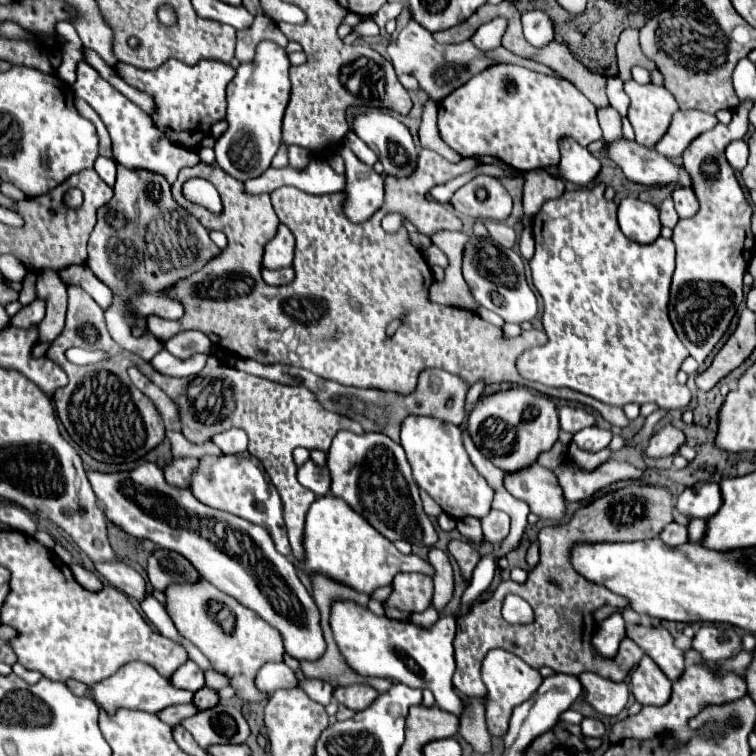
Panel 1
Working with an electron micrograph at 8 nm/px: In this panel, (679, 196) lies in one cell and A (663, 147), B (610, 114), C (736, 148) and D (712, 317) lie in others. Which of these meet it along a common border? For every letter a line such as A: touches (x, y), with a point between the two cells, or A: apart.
A: apart
B: apart
C: apart
D: touches (698, 202)

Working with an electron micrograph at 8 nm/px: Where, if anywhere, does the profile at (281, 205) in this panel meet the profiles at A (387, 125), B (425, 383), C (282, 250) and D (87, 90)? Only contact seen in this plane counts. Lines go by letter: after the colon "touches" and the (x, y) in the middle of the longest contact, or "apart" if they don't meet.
A: touches (407, 174)
B: touches (359, 386)
C: touches (293, 237)
D: touches (185, 167)

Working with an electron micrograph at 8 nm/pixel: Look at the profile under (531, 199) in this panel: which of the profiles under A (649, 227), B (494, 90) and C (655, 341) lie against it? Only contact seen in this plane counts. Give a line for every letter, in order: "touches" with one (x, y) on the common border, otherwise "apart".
A: apart
B: touches (533, 169)
C: touches (545, 202)

